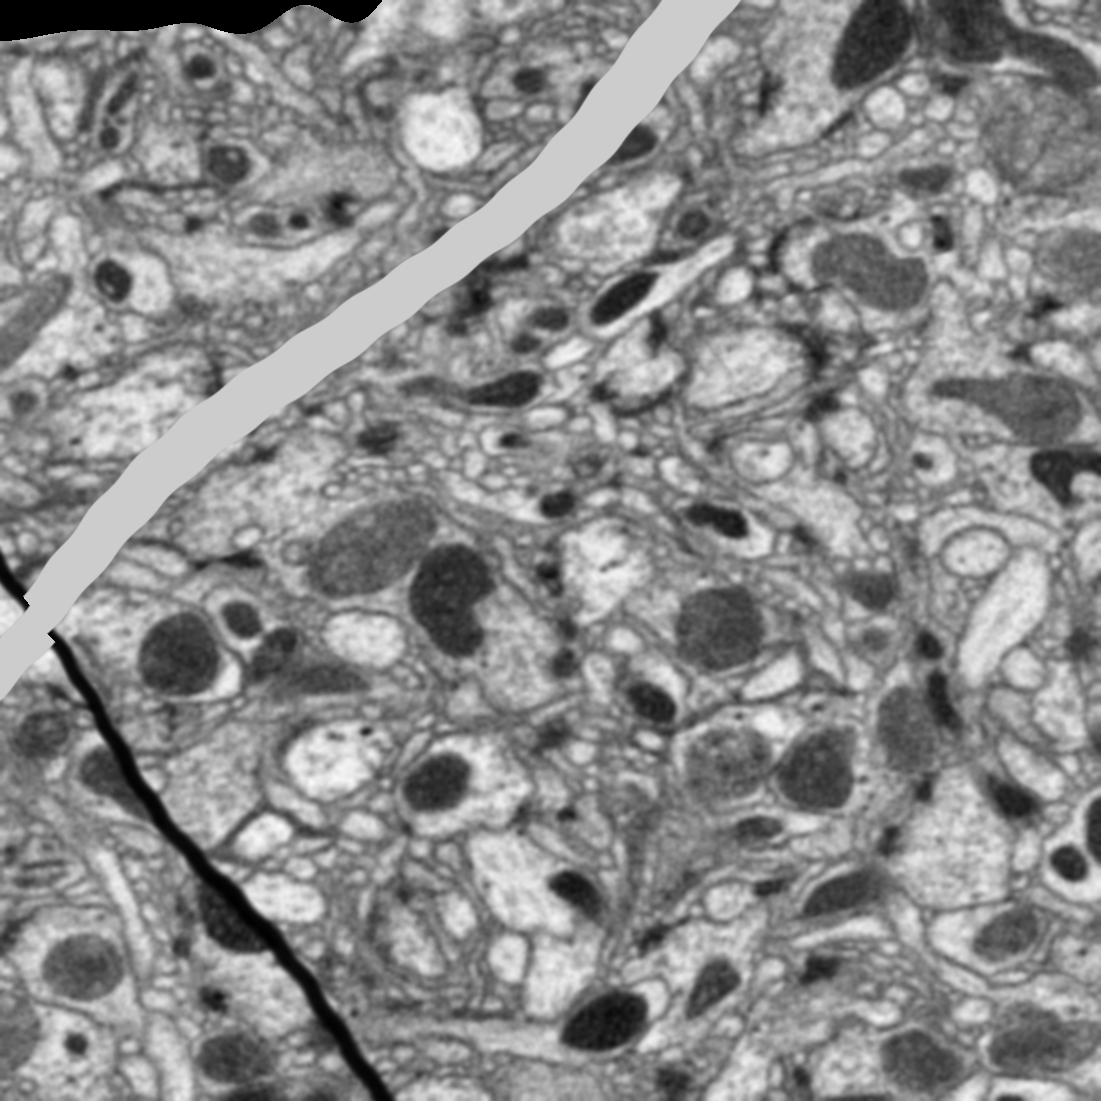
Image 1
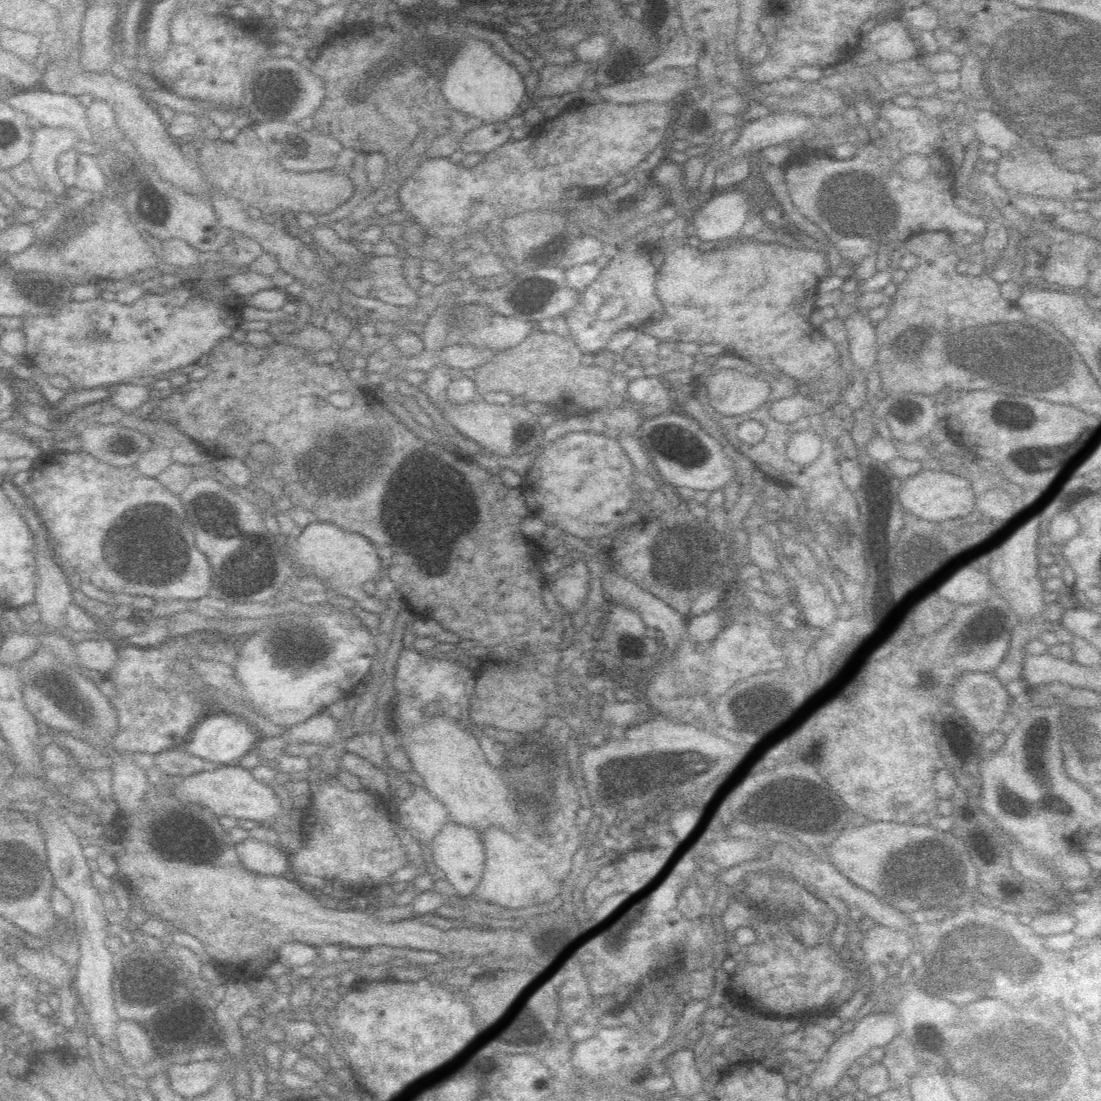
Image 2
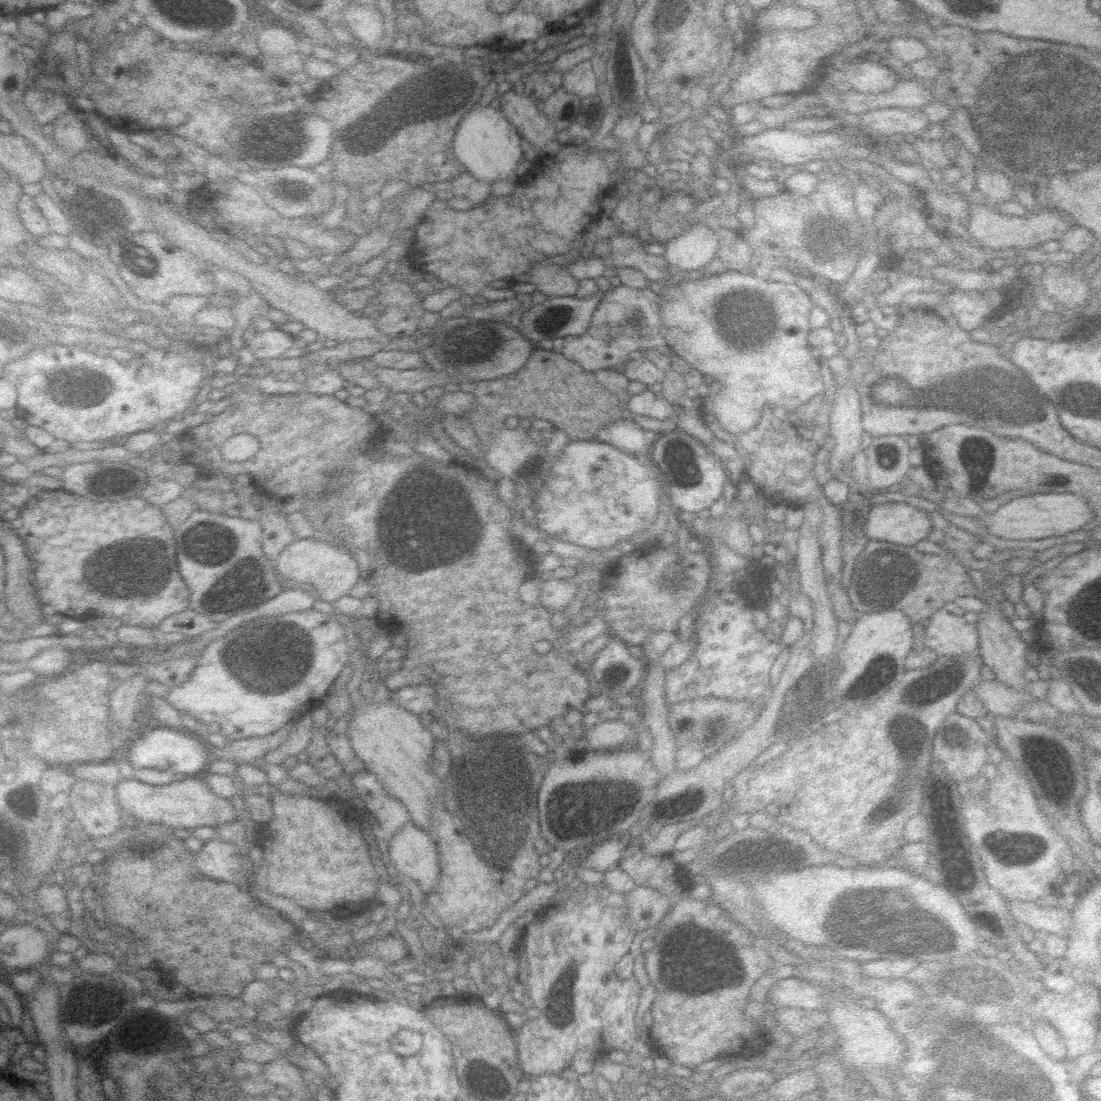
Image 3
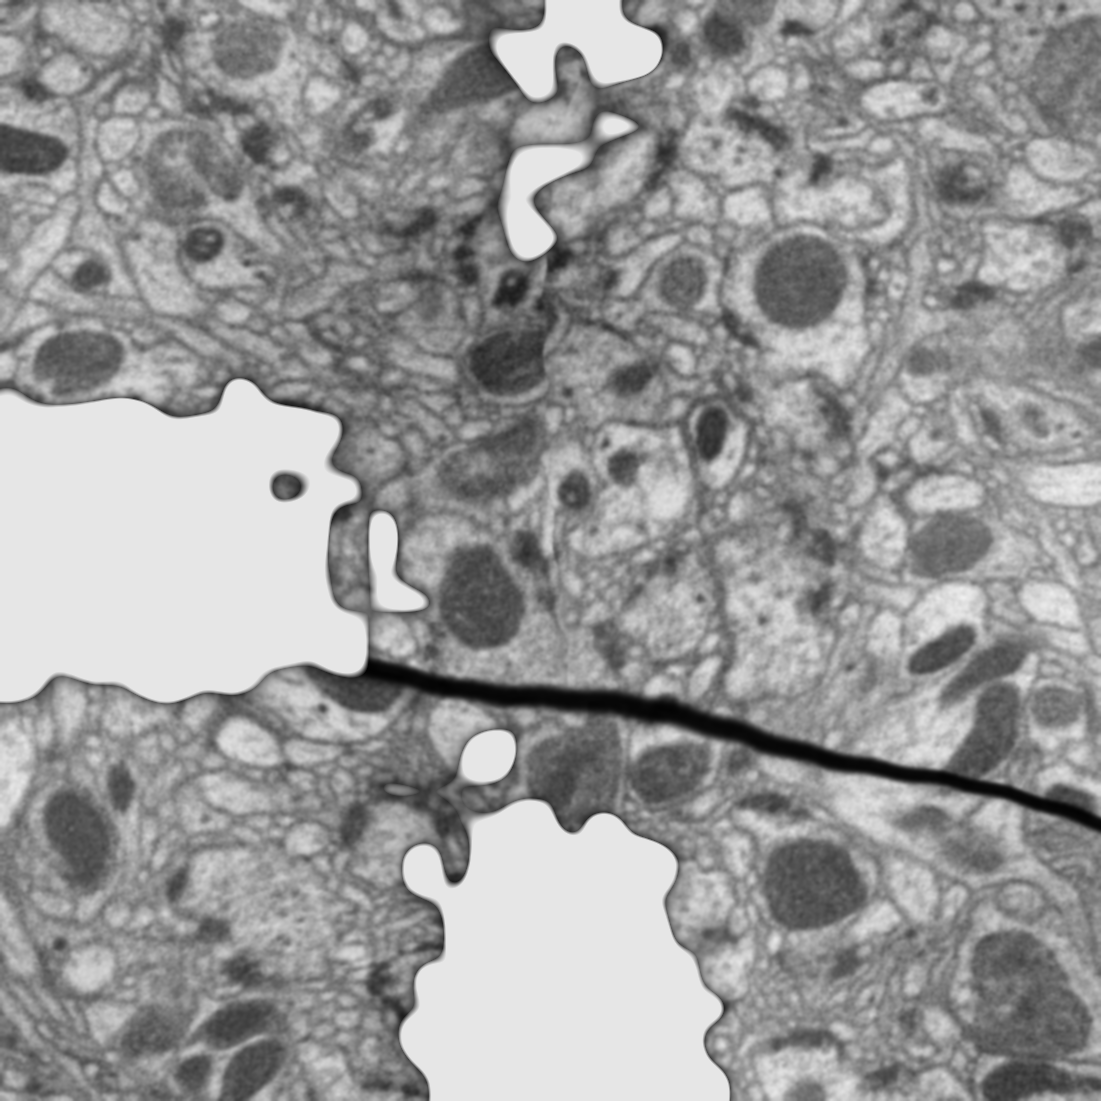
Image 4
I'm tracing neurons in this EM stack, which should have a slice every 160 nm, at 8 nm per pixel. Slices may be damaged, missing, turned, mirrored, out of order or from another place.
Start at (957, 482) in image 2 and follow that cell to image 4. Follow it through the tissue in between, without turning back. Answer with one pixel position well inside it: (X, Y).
(942, 492)

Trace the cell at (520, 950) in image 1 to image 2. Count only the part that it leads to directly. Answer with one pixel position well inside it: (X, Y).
(457, 851)

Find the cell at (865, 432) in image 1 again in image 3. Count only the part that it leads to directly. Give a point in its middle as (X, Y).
(749, 337)

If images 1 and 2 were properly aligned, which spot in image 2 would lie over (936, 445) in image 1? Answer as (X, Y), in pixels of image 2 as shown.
(915, 387)

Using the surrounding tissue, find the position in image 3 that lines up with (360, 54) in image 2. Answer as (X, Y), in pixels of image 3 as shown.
(364, 99)

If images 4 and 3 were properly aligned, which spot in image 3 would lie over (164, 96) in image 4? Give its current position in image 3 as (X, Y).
(54, 116)

